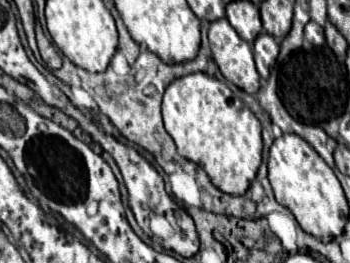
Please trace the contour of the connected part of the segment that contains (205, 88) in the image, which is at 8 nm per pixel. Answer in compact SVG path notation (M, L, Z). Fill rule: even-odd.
M191 73L173 79L161 103L165 129L177 145L179 155L201 165L211 181L231 195L247 191L261 165L261 123L249 107L233 95L227 83L207 73Z

